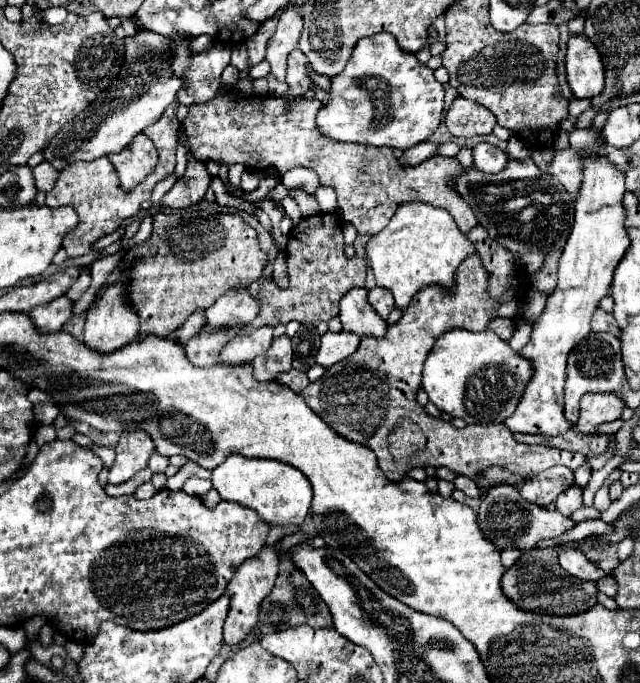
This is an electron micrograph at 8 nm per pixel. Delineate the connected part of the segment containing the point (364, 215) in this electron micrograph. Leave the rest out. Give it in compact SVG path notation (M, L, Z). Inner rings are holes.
M300 49L288 57L285 81L288 93L284 97L262 97L262 101L208 101L190 105L188 117L184 119L184 133L188 137L192 157L200 163L216 161L226 167L240 163L254 171L274 169L278 175L284 175L294 167L314 169L320 183L336 191L342 219L354 225L360 235L380 233L390 223L396 209L404 203L446 207L462 233L468 233L478 225L470 205L456 189L452 189L452 181L466 173L455 158L437 155L418 166L400 165L392 149L342 143L322 135L316 125L316 115L322 103L318 99L302 97L310 91L314 81L310 77L308 57ZM290 99L294 99L292 107L288 105Z

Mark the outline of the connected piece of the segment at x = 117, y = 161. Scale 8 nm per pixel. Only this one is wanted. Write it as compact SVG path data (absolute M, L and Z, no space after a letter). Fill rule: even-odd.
M140 133L126 149L122 149L122 153L114 153L112 157L108 155L108 159L118 171L122 189L130 191L138 183L142 183L144 177L154 169L158 161L158 151L154 143L144 133Z

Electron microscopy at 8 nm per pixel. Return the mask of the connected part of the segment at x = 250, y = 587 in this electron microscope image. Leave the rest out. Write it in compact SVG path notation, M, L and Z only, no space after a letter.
M262 547L262 553L258 553L258 557L252 557L250 561L244 561L238 567L238 573L234 573L230 585L228 585L228 593L230 593L230 613L228 619L224 623L224 643L226 645L236 645L240 641L244 641L254 625L258 623L258 611L260 611L260 603L264 601L264 597L270 595L276 577L278 577L278 563L280 563L280 555L270 549L270 547Z

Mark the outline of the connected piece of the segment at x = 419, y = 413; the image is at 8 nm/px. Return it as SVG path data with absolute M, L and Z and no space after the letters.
M468 257L458 267L456 291L452 295L438 287L422 289L408 305L402 319L388 327L384 341L364 337L358 351L350 359L326 369L322 379L310 383L302 391L302 397L306 399L308 407L340 437L358 441L360 445L372 449L378 457L382 473L390 481L400 481L410 469L428 465L448 467L454 473L462 473L474 481L482 469L492 465L506 467L510 473L522 479L534 477L536 473L554 465L566 465L570 469L580 467L586 459L580 453L518 443L502 423L486 427L466 425L464 429L456 429L442 419L430 417L416 401L422 379L422 363L436 339L456 327L484 331L488 321L494 317L496 307L518 295L520 281L522 277L516 277L510 293L504 293L500 301L492 301L488 295L488 275L480 263L480 257Z

